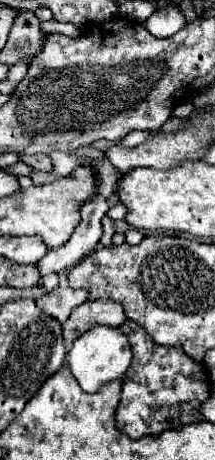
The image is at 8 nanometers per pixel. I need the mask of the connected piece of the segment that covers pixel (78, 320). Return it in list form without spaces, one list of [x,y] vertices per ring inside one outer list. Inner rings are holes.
[[[87,300],[81,306],[77,306],[69,320],[63,322],[63,336],[65,344],[73,344],[75,338],[79,338],[83,332],[91,330],[93,326],[105,324],[105,326],[121,326],[125,322],[125,312],[121,304],[113,300]]]

